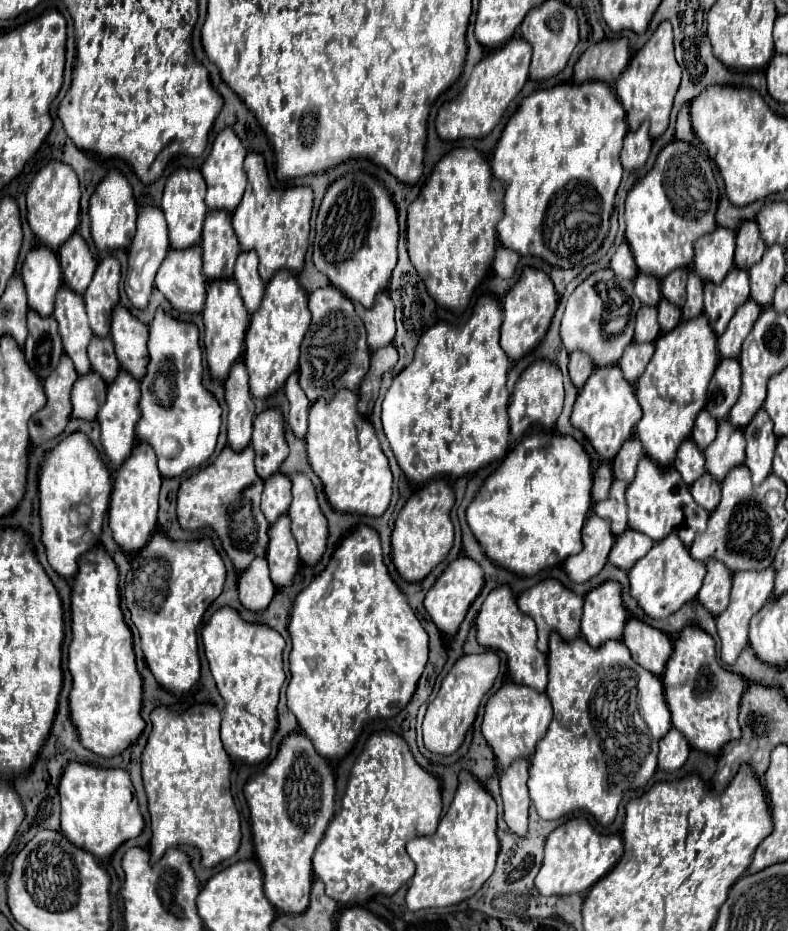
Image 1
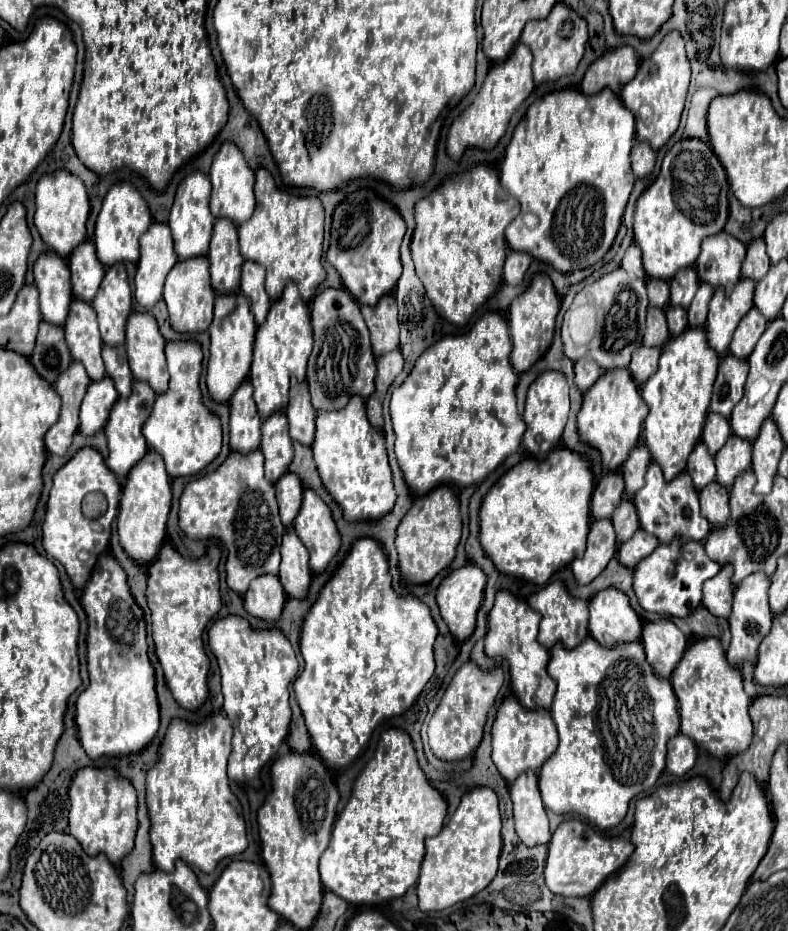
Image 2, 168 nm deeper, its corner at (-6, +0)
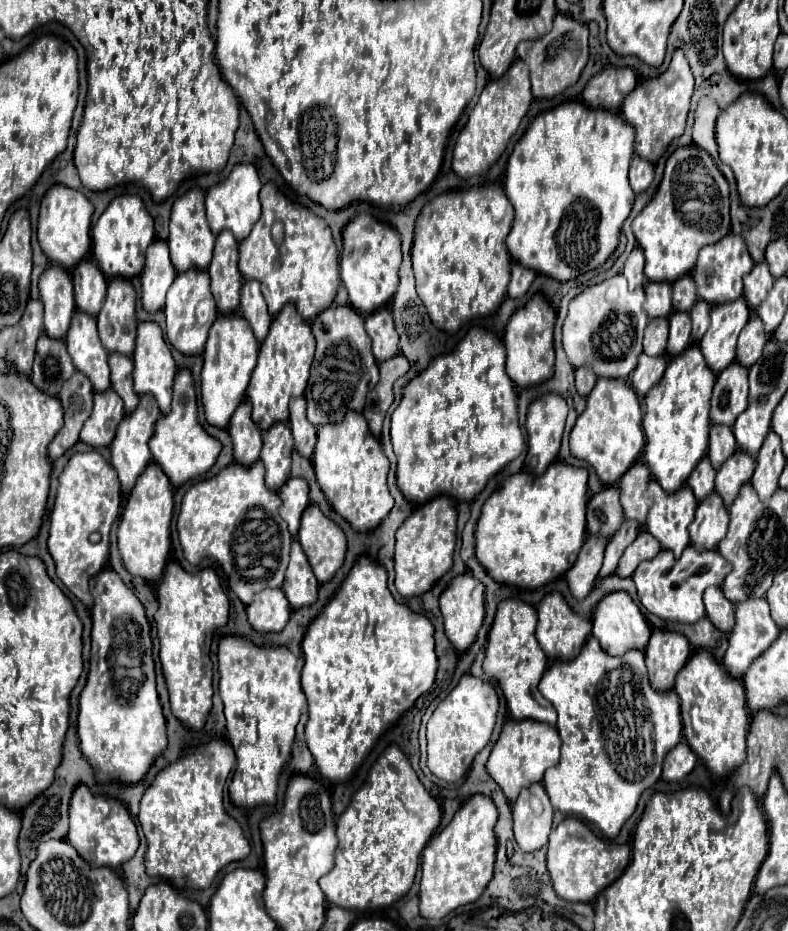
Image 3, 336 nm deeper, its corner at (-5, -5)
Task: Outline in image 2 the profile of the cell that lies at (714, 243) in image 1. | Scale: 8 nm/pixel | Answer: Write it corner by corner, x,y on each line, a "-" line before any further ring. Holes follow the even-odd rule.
719,231
701,243
701,255
695,263
697,275
713,287
725,287
725,291
731,291
741,277
743,255
745,245
727,231

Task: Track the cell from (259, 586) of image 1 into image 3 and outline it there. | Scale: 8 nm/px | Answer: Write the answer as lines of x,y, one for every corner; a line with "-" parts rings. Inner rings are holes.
264,588
258,596
254,596
254,604
250,604
246,612
256,632
280,632
290,618
290,604
280,588

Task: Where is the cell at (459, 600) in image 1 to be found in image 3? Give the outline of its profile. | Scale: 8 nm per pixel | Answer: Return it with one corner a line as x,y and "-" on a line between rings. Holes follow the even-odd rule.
470,572
456,576
440,596
440,610
444,616
446,636
452,646
464,654
484,620
484,588

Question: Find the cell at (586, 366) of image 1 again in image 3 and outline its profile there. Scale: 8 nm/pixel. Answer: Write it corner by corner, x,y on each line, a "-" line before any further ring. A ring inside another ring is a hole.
590,368
576,370
576,390
580,396
588,396
592,392
594,384
596,384
596,376
594,376
594,372
590,372

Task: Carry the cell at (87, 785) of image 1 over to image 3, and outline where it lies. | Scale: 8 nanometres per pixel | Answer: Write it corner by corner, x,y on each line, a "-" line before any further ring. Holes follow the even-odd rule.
86,784
78,786
70,800
70,832
66,840
76,848
76,852
80,852
80,856
90,866
118,868
126,860
130,860
130,856
134,856
138,848
136,824
132,822
128,808
120,800
94,796

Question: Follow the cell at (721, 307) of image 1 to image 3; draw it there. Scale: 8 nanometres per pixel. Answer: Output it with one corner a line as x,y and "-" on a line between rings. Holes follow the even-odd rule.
742,298
730,304
712,306
710,328
700,340
700,350
714,374
722,372
722,368
736,360
736,340
748,318
750,310
746,308
746,300

